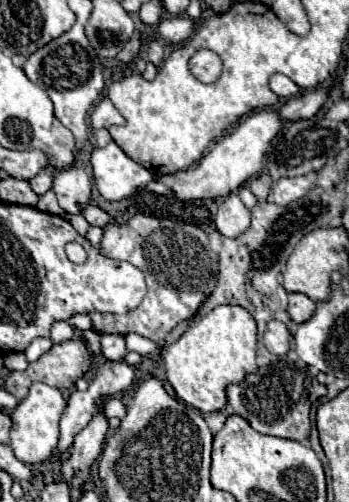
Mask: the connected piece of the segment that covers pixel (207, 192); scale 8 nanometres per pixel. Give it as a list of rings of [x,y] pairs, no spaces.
[[[264,108],[260,112],[254,112],[248,118],[244,118],[228,136],[218,140],[214,144],[214,148],[198,162],[198,166],[180,170],[176,174],[160,176],[158,180],[164,182],[166,186],[170,186],[178,200],[228,196],[228,194],[236,192],[246,180],[250,180],[254,174],[258,174],[262,170],[266,150],[270,148],[270,138],[274,138],[282,126],[284,126],[284,120],[280,118],[278,110]]]

